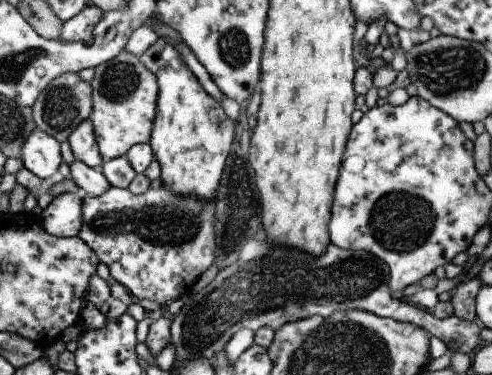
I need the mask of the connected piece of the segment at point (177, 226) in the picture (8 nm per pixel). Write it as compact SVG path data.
M111 186L100 195L99 197L91 196L85 193L83 200L83 207L81 213L83 213L83 225L77 235L79 239L82 239L89 249L95 251L95 255L100 259L101 263L105 263L109 268L110 276L115 282L120 283L127 289L130 295L133 295L138 301L142 299L148 299L161 305L169 305L171 302L179 299L182 296L189 295L193 285L197 278L209 269L215 261L215 204L213 201L199 201L199 197L183 197L183 195L175 195L171 193L169 189L161 186L159 189L148 189L143 195L135 195L131 193L129 188L119 189L118 187Z

